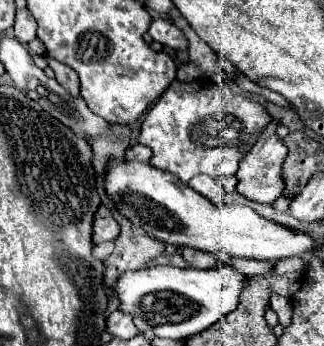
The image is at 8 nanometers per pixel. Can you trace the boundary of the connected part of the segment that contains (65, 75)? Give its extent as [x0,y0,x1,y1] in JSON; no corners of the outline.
[46,58,80,96]

